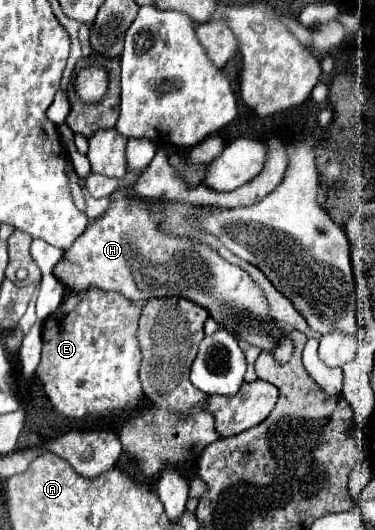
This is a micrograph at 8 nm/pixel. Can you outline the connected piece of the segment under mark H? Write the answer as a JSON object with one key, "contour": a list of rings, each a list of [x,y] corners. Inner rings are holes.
{"contour":[[[116,189],[110,195],[110,207],[104,215],[100,215],[88,229],[72,243],[70,249],[64,251],[62,259],[56,263],[52,275],[66,287],[78,293],[86,293],[90,289],[100,289],[100,291],[112,291],[120,293],[130,301],[146,301],[152,297],[184,297],[190,301],[196,301],[208,313],[226,329],[230,329],[232,335],[246,339],[248,343],[264,349],[264,351],[274,351],[278,339],[282,333],[278,331],[276,323],[268,315],[268,303],[264,293],[256,287],[256,283],[248,277],[246,271],[240,267],[224,261],[214,249],[206,245],[194,245],[188,239],[178,239],[170,235],[162,235],[156,225],[158,221],[148,215],[148,207],[158,205],[152,201],[146,201],[142,197],[136,197],[130,189]]]}

